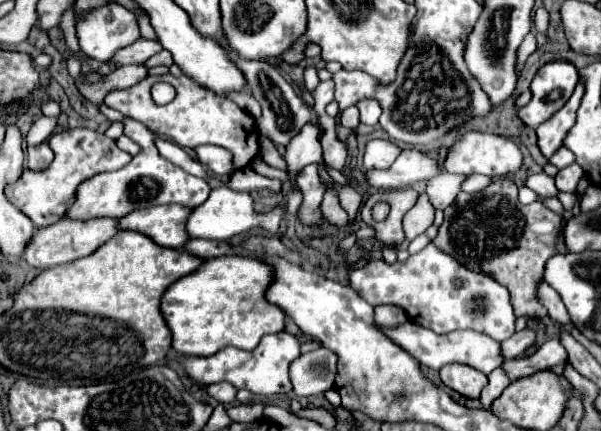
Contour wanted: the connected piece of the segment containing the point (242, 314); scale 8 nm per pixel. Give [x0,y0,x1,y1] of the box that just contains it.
[161,255,285,357]

